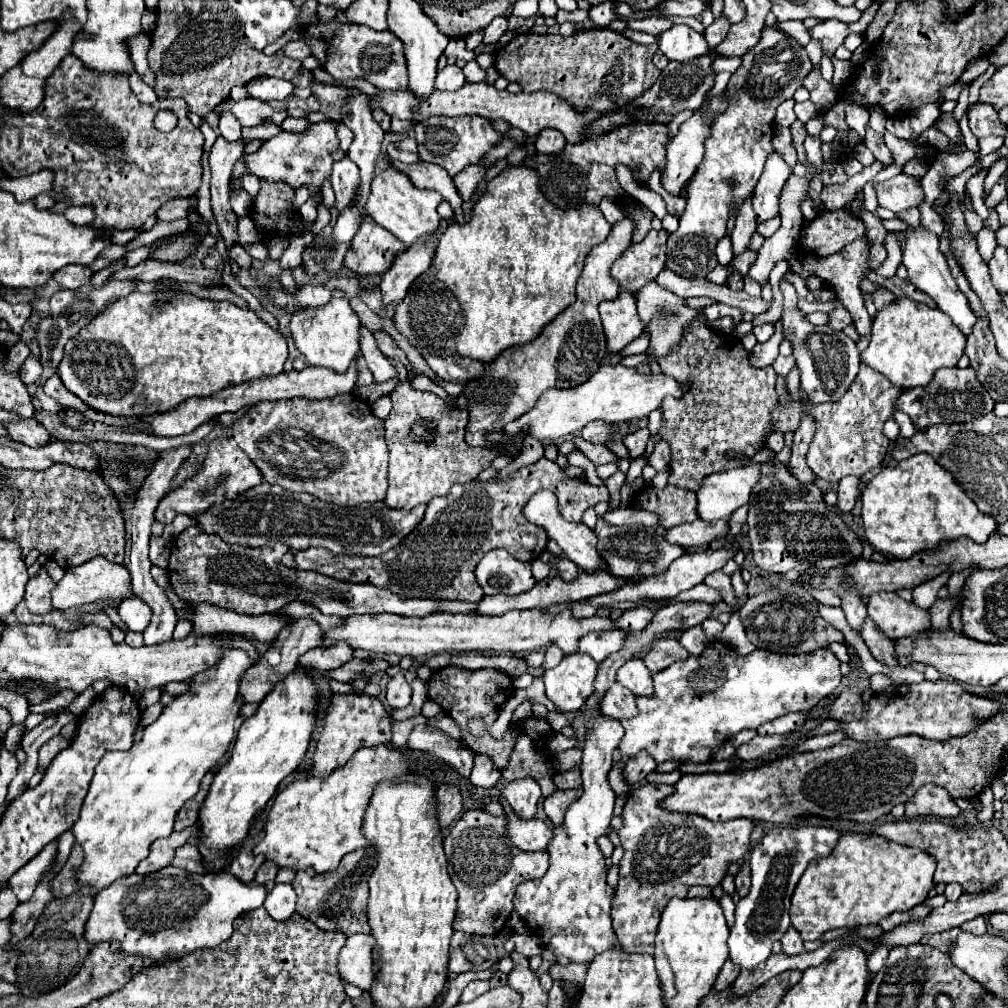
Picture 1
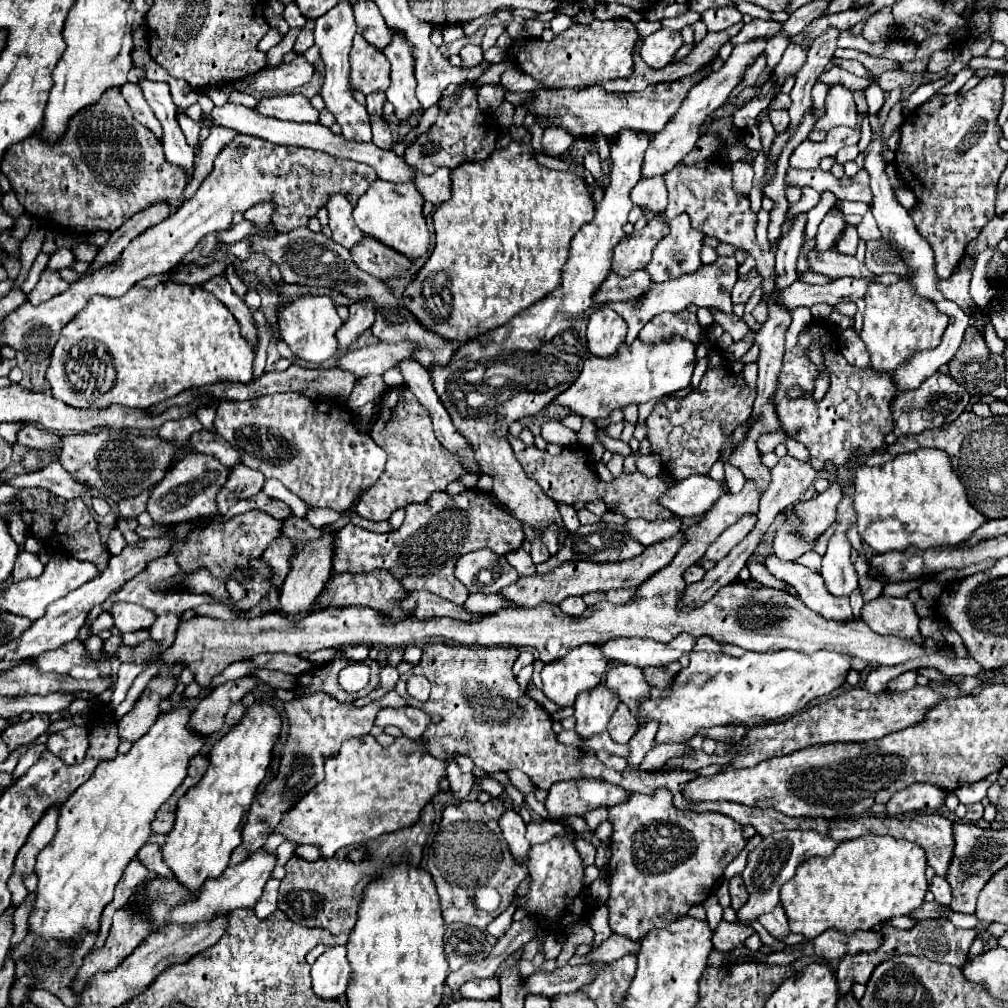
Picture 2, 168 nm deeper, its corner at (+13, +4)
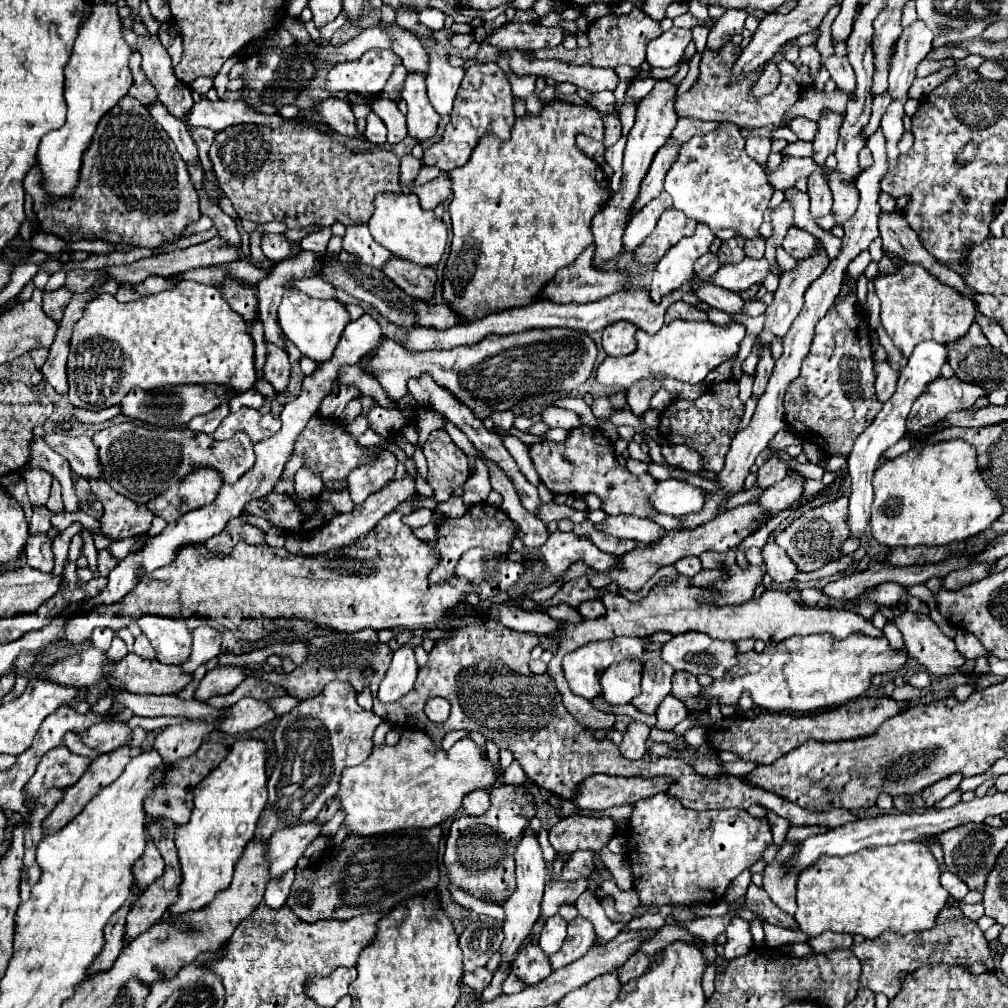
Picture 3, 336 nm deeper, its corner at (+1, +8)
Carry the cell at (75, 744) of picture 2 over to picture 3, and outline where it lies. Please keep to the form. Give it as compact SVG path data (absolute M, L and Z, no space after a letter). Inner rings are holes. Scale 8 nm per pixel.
M104 722L104 724L94 724L88 730L88 734L80 738L98 754L108 754L128 744L128 740L132 738L132 728L126 722Z

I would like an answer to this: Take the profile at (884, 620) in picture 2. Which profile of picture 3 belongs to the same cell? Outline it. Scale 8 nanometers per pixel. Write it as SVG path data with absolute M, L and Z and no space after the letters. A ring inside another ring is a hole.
M904 612L902 616L894 618L892 622L900 628L910 658L916 658L930 674L934 674L934 676L938 676L938 678L946 678L946 676L956 674L956 672L964 666L966 658L956 650L954 640L948 638L948 636L934 624L932 618L922 616L922 614L916 614L916 612Z

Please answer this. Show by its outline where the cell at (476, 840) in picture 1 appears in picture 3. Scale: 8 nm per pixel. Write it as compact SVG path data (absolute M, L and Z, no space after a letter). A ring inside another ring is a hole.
M504 784L498 788L490 790L490 810L488 816L460 816L448 834L448 842L446 842L446 854L444 854L444 864L448 868L448 876L450 882L460 886L464 892L484 900L484 892L492 892L492 896L496 896L496 900L488 900L488 902L496 902L500 904L500 900L504 900L504 896L512 894L512 888L516 888L514 882L514 850L518 846L518 842L522 840L526 828L530 826L530 820L536 816L536 804L534 798L530 796L530 792L524 786L512 786L512 784Z

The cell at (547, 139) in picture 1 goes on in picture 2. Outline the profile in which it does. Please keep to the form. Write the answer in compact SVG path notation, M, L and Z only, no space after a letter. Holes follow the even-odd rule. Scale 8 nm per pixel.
M544 128L542 134L542 148L548 156L560 156L562 152L566 152L572 146L572 136L568 136L568 132L560 130L560 128Z

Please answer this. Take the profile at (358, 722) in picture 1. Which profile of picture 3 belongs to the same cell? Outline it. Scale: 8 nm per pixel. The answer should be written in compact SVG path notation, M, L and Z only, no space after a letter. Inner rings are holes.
M332 680L320 696L300 702L284 714L274 730L278 760L268 778L268 804L258 820L256 840L268 840L278 828L314 820L328 798L336 796L342 770L362 764L372 752L372 736L380 716L356 704L352 684Z

